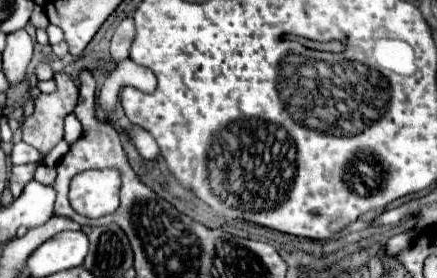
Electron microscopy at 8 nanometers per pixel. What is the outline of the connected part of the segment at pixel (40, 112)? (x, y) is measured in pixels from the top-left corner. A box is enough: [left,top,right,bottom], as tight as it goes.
[24,73,78,149]

